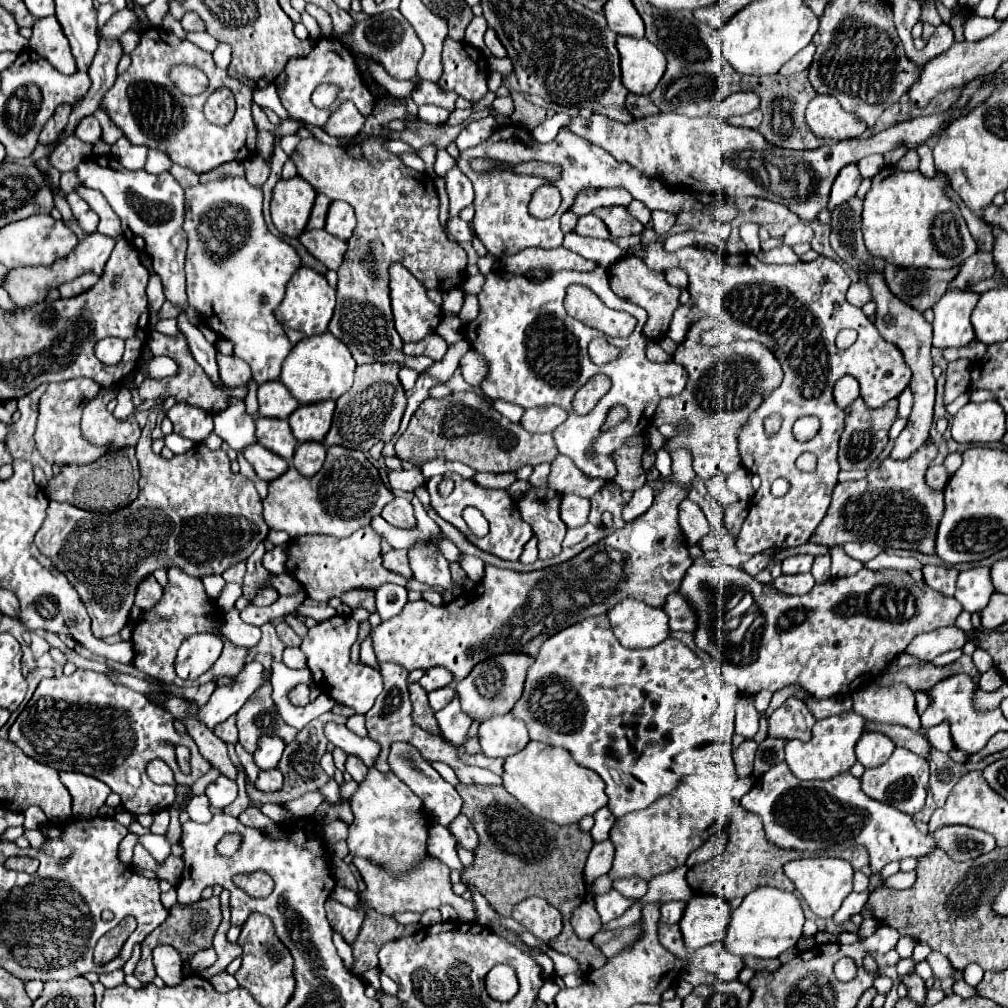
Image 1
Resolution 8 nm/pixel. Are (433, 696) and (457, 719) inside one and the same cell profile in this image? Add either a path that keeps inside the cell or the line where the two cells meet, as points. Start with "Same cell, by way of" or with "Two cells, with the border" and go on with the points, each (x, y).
Two cells, with the border (435, 712), (440, 711), (440, 709), (443, 709), (447, 704), (449, 704), (449, 702), (453, 700), (453, 696), (456, 693)

